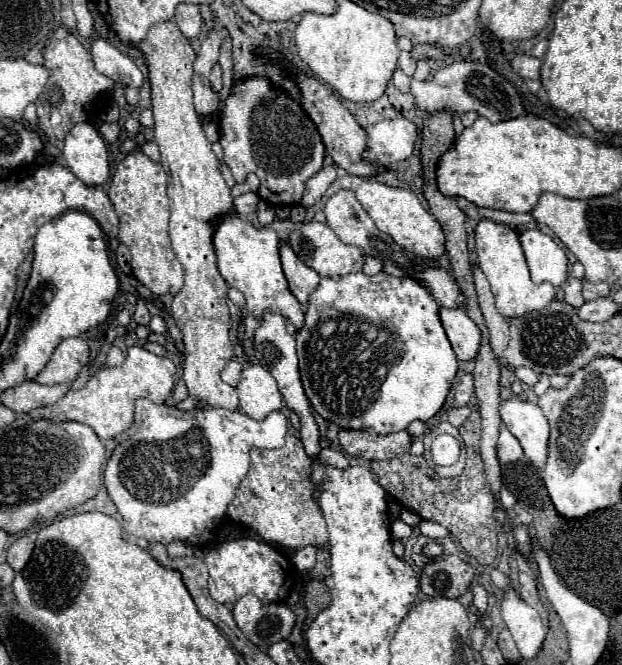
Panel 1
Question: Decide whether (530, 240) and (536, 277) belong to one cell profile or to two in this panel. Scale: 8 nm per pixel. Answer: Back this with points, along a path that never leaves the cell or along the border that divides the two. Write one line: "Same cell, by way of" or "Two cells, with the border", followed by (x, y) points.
Same cell, by way of (533, 257)

